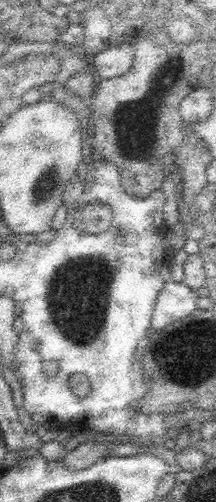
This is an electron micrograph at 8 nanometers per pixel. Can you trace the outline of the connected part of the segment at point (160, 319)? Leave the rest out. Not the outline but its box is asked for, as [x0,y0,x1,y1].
[151,282,198,331]

